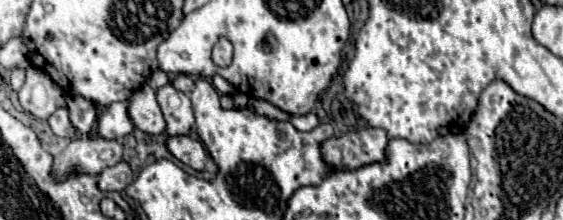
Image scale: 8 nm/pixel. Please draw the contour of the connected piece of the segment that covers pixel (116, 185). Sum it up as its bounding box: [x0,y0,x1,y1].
[98,161,134,193]

